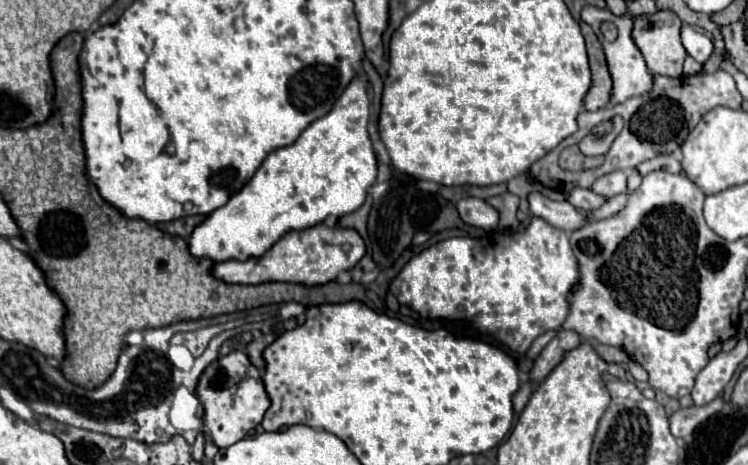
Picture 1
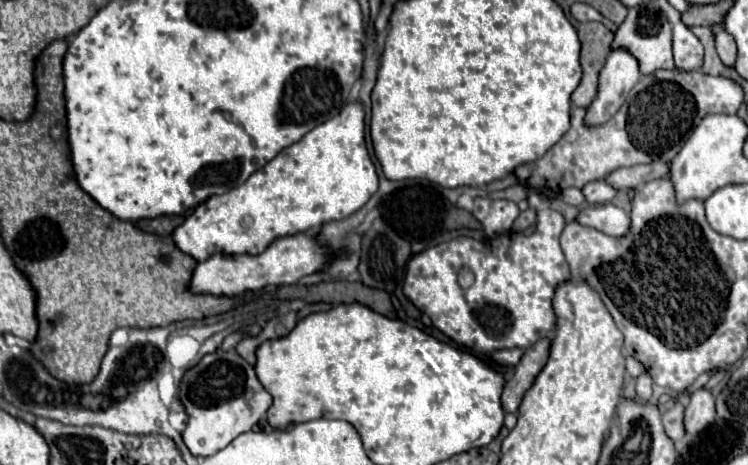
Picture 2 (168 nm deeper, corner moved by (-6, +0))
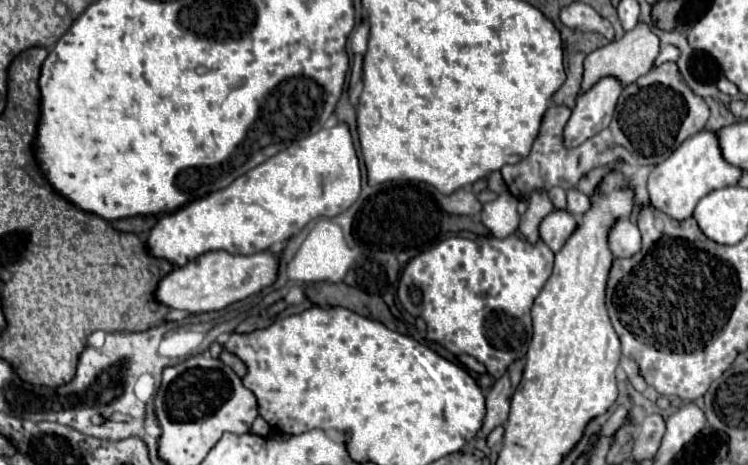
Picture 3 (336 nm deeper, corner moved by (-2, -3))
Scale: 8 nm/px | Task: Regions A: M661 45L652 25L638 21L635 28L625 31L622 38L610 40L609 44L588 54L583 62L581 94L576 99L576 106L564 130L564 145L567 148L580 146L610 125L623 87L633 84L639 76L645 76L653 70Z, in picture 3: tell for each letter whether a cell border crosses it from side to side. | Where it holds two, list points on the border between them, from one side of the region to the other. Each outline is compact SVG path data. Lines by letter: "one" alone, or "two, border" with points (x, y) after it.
A: two, border (623, 86), (613, 75), (604, 75), (581, 92)

